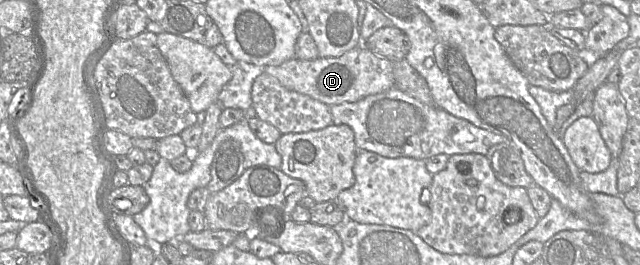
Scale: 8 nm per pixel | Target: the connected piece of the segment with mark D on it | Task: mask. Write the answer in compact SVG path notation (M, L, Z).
M363 44L344 53L339 57L321 58L314 60L300 60L296 57L278 65L266 66L264 71L275 77L281 85L289 90L308 95L329 106L340 103L356 102L366 96L385 92L395 85L393 62L375 55Z

